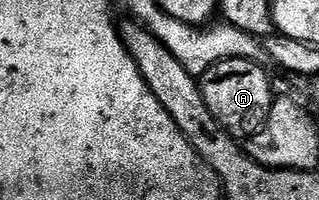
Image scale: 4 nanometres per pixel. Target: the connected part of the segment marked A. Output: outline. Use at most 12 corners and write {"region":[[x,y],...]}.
{"region":[[219,61],[203,102],[234,138],[257,135],[275,99],[260,63]]}

